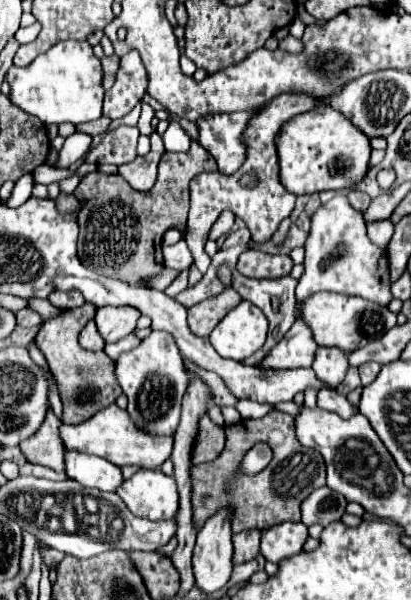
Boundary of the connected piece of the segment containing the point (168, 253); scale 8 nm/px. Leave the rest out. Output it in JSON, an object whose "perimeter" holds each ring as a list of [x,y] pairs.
{"perimeter":[[[181,239],[179,243],[175,243],[171,247],[163,247],[163,261],[165,261],[165,267],[169,267],[169,269],[185,271],[193,265],[193,255],[191,255],[187,243]]]}

